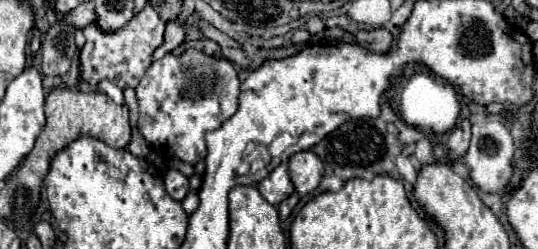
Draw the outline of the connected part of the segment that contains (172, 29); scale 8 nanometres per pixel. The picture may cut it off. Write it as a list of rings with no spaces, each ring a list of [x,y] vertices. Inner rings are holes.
[[[168,23],[166,25],[166,33],[164,33],[164,43],[152,53],[152,61],[154,59],[162,59],[168,51],[172,51],[174,47],[178,47],[184,41],[184,27],[180,23]]]

